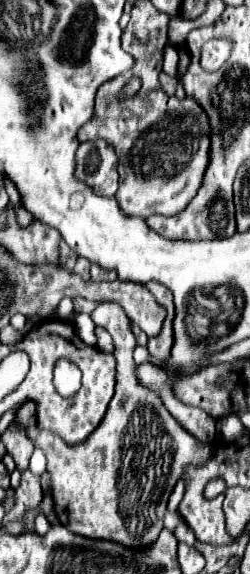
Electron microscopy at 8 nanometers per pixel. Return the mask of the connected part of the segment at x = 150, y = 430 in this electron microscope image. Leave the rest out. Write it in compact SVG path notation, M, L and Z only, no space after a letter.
M112 301L100 303L90 317L96 327L112 335L118 359L118 387L100 427L88 437L88 443L80 445L68 445L56 433L38 429L36 425L28 427L28 437L46 453L46 471L52 475L52 499L60 523L76 535L114 541L142 551L162 531L166 503L180 479L180 469L188 463L210 459L212 445L184 431L166 411L160 397L138 383L132 359L136 339L124 309Z

